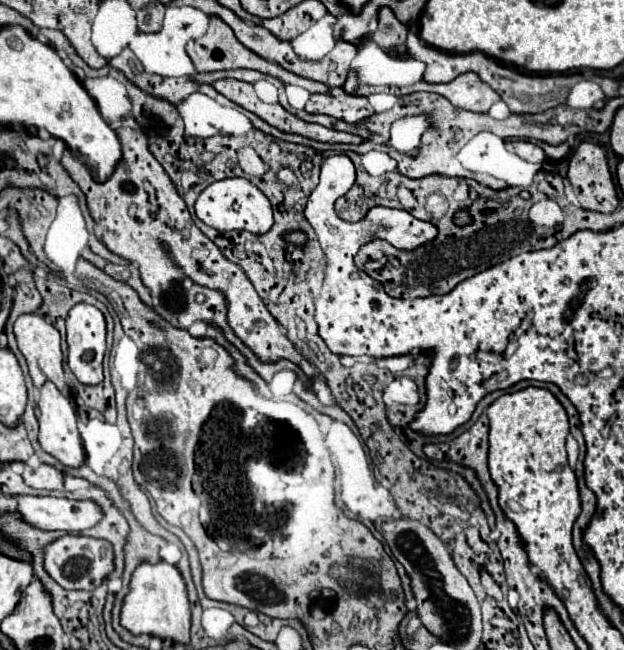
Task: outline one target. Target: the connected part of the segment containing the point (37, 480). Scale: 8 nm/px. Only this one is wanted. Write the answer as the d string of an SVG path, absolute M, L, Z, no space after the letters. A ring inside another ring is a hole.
M42 464L38 468L24 466L22 478L32 488L40 488L40 490L62 490L62 472L56 470L54 466L48 466L48 464Z

